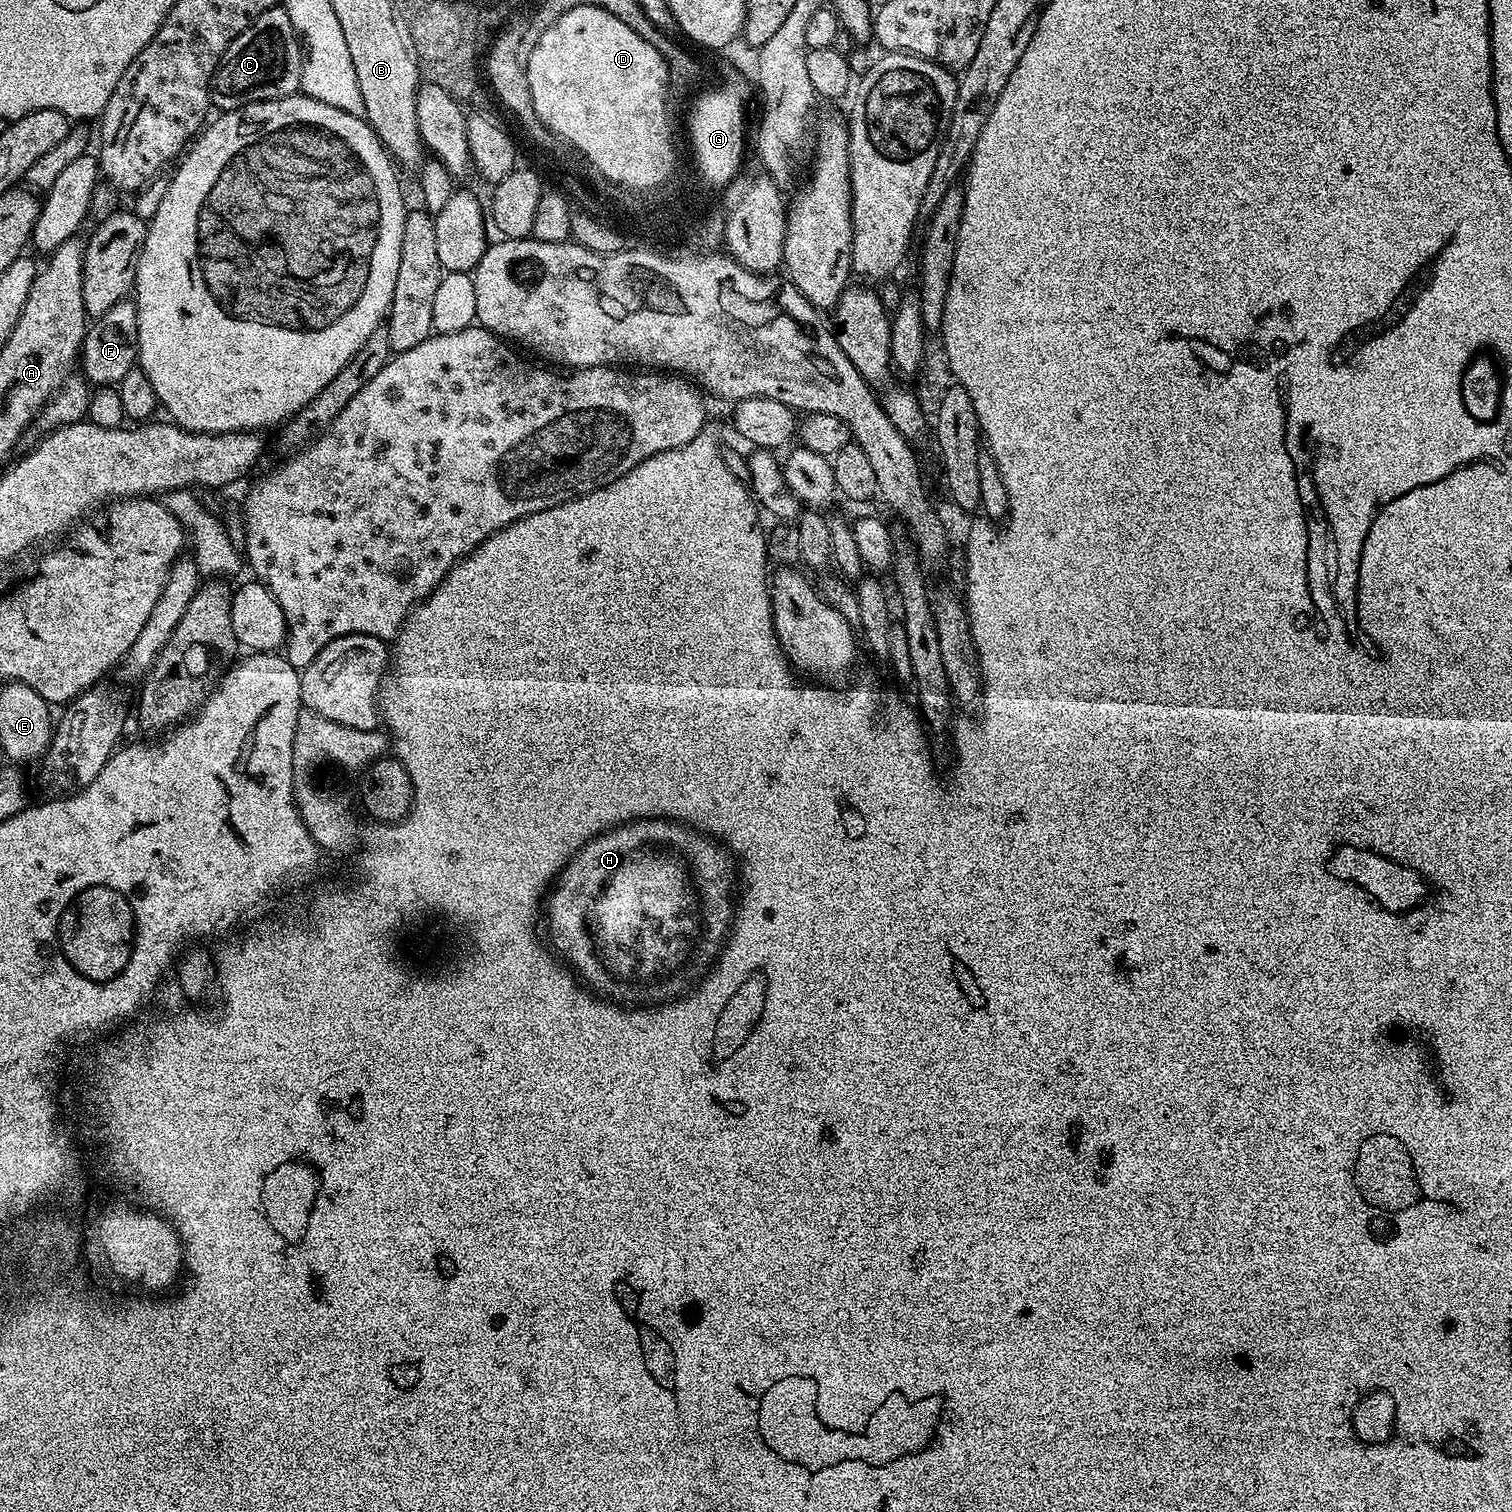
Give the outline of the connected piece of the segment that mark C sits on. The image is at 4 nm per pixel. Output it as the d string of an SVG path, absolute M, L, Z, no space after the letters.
M277 6L258 14L230 46L222 54L216 73L212 75L212 87L210 100L217 109L241 108L250 102L262 102L263 100L281 100L283 96L295 96L300 92L300 75L304 69L305 59L302 55L302 41L294 26L290 22L290 14L287 7Z

